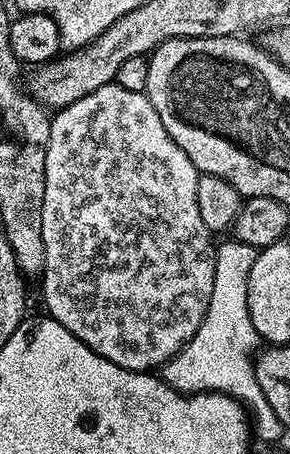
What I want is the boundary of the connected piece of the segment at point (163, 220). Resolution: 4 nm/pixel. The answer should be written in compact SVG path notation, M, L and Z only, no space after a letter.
M114 82L101 86L101 90L93 90L93 94L85 94L85 98L77 98L69 106L58 109L51 116L49 142L45 150L45 202L41 206L41 238L45 242L45 260L41 273L43 280L43 304L46 315L52 316L69 334L73 334L85 346L89 346L101 358L109 358L117 366L134 372L151 372L162 369L176 356L197 334L201 322L205 318L205 310L209 310L209 298L213 298L213 270L215 269L216 245L211 244L213 233L201 222L201 214L197 210L197 182L200 172L195 169L189 154L169 138L169 130L161 126L161 118L157 110L153 110L153 102L149 102L146 92L125 90L125 86Z

